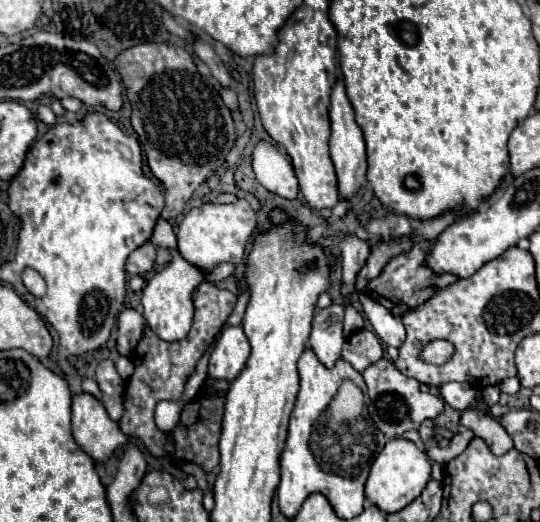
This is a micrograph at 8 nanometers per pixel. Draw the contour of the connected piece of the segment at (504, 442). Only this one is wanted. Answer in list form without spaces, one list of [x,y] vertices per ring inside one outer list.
[[[464,410],[460,414],[460,424],[480,436],[496,456],[502,456],[512,448],[512,438],[508,432],[480,410]]]

